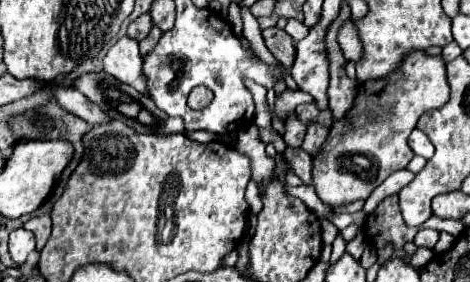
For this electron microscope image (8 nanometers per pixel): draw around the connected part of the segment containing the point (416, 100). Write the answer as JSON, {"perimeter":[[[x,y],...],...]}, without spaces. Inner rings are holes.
{"perimeter":[[[413,50],[411,54],[403,56],[403,62],[387,76],[367,80],[359,84],[357,96],[353,106],[345,112],[343,118],[333,120],[329,128],[329,136],[313,156],[313,188],[317,196],[331,206],[347,206],[355,200],[365,200],[389,174],[401,170],[409,164],[415,156],[409,146],[409,134],[413,132],[421,114],[441,108],[449,100],[449,82],[447,82],[447,68],[441,56],[431,56],[423,50]]]}

